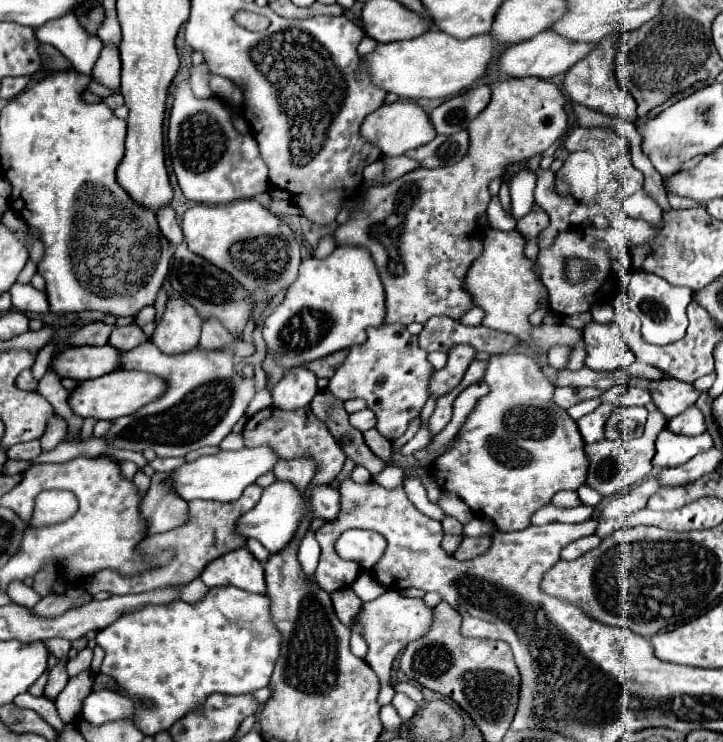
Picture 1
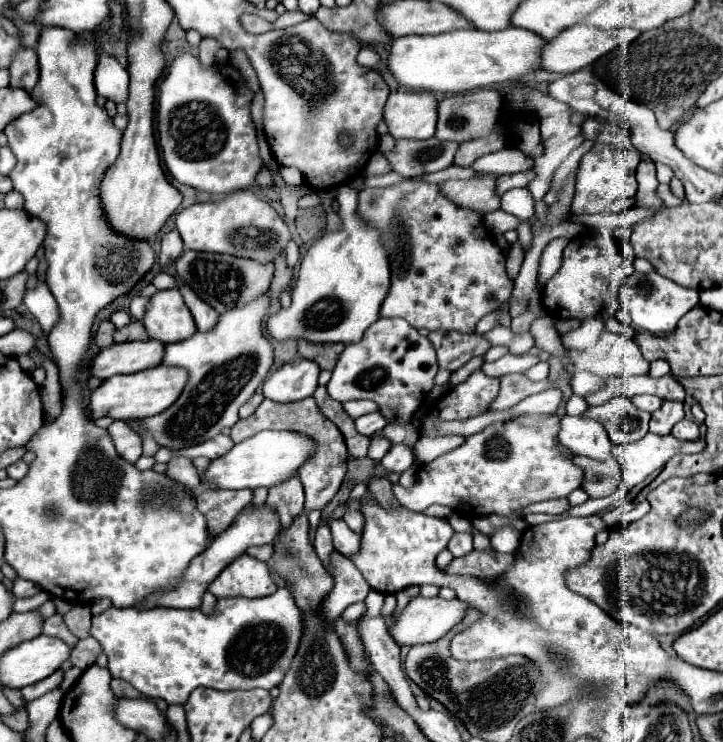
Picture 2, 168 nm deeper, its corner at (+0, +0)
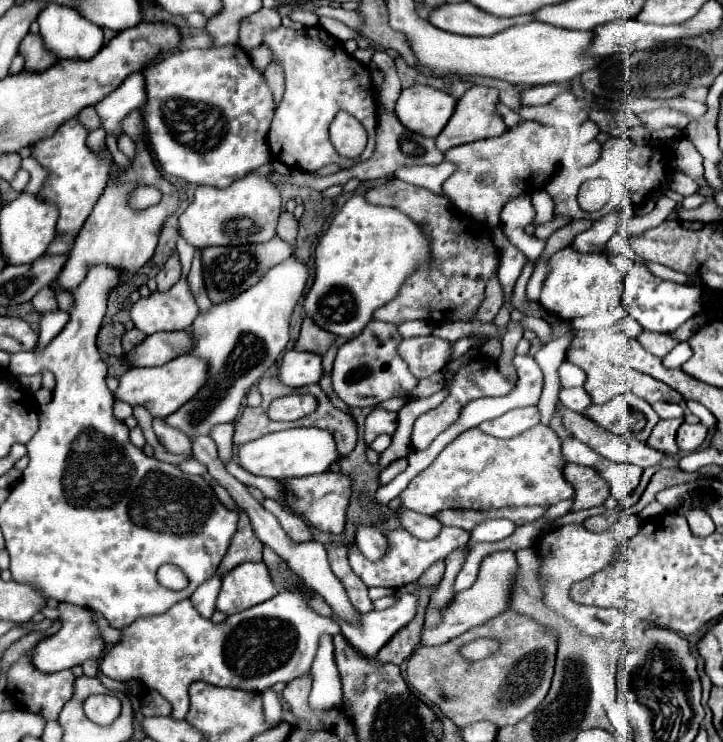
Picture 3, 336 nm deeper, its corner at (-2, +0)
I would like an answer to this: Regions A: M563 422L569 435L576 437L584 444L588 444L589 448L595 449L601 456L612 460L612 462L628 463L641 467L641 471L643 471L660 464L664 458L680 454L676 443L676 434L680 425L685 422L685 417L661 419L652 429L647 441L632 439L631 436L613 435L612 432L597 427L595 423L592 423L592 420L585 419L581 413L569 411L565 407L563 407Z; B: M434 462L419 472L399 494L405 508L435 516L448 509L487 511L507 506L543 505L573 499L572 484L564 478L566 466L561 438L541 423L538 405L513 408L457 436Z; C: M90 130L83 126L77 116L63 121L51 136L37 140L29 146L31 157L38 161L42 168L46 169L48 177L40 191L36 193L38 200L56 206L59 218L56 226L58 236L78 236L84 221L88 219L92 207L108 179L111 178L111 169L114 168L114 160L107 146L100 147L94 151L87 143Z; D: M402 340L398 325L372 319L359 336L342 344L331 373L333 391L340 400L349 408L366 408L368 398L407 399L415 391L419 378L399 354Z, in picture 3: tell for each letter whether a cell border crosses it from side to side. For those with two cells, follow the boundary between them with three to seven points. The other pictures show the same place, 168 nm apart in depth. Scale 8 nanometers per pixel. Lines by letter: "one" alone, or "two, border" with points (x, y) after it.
A: two, border (647, 441), (652, 447), (669, 455)
B: two, border (540, 423), (536, 423), (528, 429), (508, 438), (490, 435), (480, 430), (477, 426)
C: one
D: one

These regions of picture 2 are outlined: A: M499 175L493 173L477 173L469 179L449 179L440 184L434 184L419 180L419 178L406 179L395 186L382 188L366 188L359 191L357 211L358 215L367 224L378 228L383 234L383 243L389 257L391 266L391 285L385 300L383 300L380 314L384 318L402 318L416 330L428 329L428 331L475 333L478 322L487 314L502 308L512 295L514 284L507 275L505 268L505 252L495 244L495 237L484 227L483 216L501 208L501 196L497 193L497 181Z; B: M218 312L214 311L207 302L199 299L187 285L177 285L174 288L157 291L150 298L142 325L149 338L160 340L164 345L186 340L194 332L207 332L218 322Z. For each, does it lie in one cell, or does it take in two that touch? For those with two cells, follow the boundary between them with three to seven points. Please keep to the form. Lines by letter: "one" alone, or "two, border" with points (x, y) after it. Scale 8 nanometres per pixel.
A: two, border (437, 184), (438, 190), (448, 199), (461, 207), (478, 211), (483, 215)
B: two, border (178, 285), (181, 298), (189, 310), (197, 330)

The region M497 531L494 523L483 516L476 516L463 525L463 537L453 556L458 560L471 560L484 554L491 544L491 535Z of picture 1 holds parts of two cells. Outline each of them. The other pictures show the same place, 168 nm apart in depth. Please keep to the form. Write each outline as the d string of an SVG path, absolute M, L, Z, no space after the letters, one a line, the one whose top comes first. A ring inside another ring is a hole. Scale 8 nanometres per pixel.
M476 516L463 525L463 535L468 535L471 537L487 535L494 535L497 531L494 523L489 519L485 519L483 516Z
M463 535L460 545L455 550L453 556L458 560L471 560L484 554L491 544L491 536L482 535L471 537Z

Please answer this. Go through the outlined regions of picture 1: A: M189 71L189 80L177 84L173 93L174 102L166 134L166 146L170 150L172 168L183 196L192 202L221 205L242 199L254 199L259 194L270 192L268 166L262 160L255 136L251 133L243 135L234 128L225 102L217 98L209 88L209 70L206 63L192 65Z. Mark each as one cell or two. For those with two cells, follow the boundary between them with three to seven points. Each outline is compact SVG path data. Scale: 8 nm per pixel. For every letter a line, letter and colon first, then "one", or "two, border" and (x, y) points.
A: two, border (189, 80), (191, 91), (196, 96), (200, 98), (215, 96)

